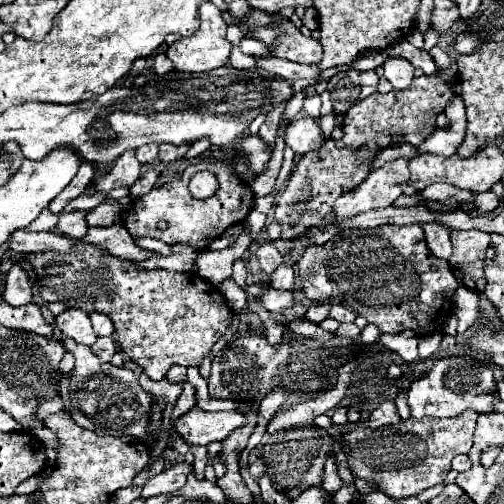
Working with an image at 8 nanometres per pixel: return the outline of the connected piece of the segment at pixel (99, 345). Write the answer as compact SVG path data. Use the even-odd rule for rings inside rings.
M98 337L98 341L92 345L92 351L102 359L102 361L110 361L112 355L118 351L114 339L110 337Z

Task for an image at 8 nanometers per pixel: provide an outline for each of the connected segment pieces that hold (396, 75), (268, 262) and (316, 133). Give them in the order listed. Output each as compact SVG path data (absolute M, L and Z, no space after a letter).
M392 59L384 61L384 77L392 83L394 89L406 89L414 79L414 65L406 59Z
M264 243L258 247L256 251L256 257L260 261L260 267L270 275L278 265L284 263L284 257L280 255L280 251L272 245L272 243Z
M312 117L294 119L286 129L286 145L298 155L306 155L310 151L316 151L326 141L328 141L328 137L324 137L322 127Z

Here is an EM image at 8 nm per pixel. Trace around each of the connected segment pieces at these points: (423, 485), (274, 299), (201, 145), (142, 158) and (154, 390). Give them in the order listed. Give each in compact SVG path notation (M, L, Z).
M474 411L460 413L452 419L436 419L424 417L420 421L408 419L398 425L384 429L356 429L344 435L346 443L342 443L342 451L348 457L350 471L380 487L392 499L402 499L410 495L418 495L428 487L440 485L450 471L450 463L456 455L468 453L472 449L472 435L476 427L478 415Z
M268 289L264 293L264 297L262 297L262 305L270 313L282 313L286 309L292 309L296 305L296 299L294 299L292 291L274 291L274 289Z
M207 137L196 141L195 143L193 143L189 150L187 151L187 153L180 158L181 160L183 159L194 159L197 156L199 156L201 153L203 153L206 150L209 150L211 147L211 143L209 141L209 139Z
M148 143L148 145L142 145L140 149L136 149L136 157L142 165L146 163L154 163L156 157L158 157L158 145L156 143Z
M144 373L140 375L140 385L146 393L150 393L154 397L156 403L162 403L162 405L176 403L176 399L182 393L182 385L172 385L166 379L164 381L152 381L152 379L144 377Z

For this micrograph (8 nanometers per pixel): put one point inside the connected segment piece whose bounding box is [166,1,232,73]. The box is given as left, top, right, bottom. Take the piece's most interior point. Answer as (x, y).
(208, 48)

